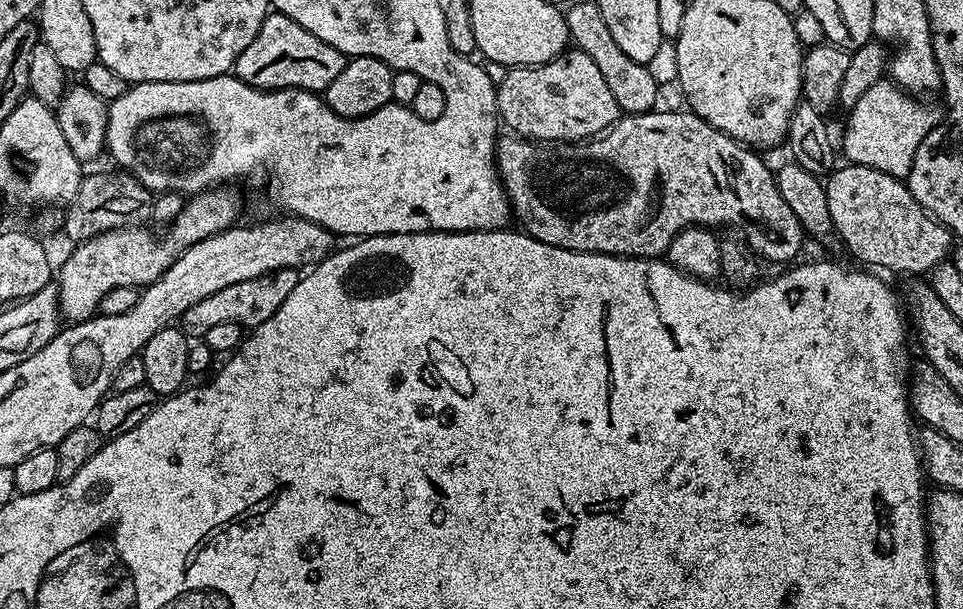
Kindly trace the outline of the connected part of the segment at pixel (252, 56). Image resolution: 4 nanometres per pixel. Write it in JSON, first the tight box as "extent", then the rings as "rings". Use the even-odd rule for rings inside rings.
{"extent":[234,10,345,94],"rings":[[[272,10],[262,22],[254,42],[250,42],[236,60],[234,75],[252,88],[307,88],[320,94],[330,86],[330,82],[334,82],[334,78],[338,78],[338,74],[342,74],[345,63],[344,53],[322,42],[322,38],[314,38],[314,34],[298,26],[298,22]]]}

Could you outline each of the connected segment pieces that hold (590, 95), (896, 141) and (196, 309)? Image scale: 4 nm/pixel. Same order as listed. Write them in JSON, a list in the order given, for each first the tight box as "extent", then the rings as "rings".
[{"extent":[496,50,622,142],"rings":[[[565,50],[558,58],[532,68],[514,68],[496,89],[496,111],[509,133],[537,142],[583,142],[608,131],[622,113],[598,66],[579,50]]]},{"extent":[843,79,942,178],"rings":[[[887,79],[879,80],[874,86],[870,86],[870,90],[866,90],[866,94],[862,94],[862,98],[858,98],[856,105],[847,113],[848,129],[844,132],[843,159],[853,164],[870,166],[874,170],[882,170],[891,176],[907,178],[918,146],[929,139],[928,135],[935,130],[936,123],[942,120],[941,113],[939,116],[930,105],[924,103],[928,102],[896,87],[895,83]]]},{"extent":[178,268,301,338],"rings":[[[283,268],[277,272],[269,272],[258,278],[250,278],[246,282],[234,282],[234,286],[226,286],[202,298],[202,302],[194,302],[183,314],[180,315],[178,324],[185,336],[189,338],[202,338],[206,330],[219,326],[221,322],[234,322],[241,329],[251,330],[266,322],[286,302],[290,290],[298,286],[301,273],[294,268]]]}]

